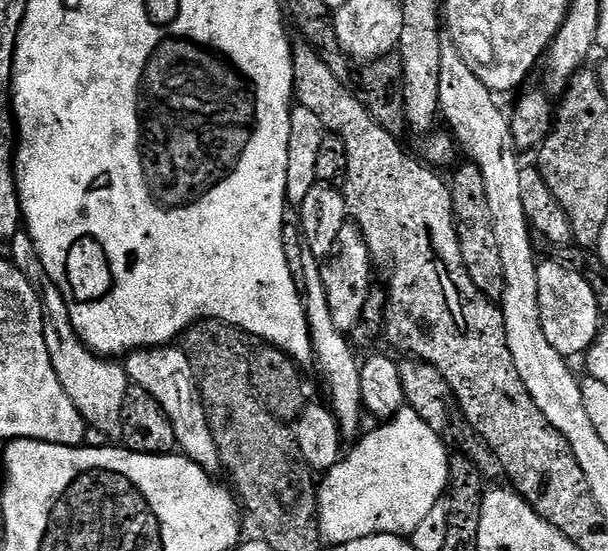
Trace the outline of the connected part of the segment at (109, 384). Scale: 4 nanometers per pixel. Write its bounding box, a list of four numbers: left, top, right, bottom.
[39,281,131,438]

